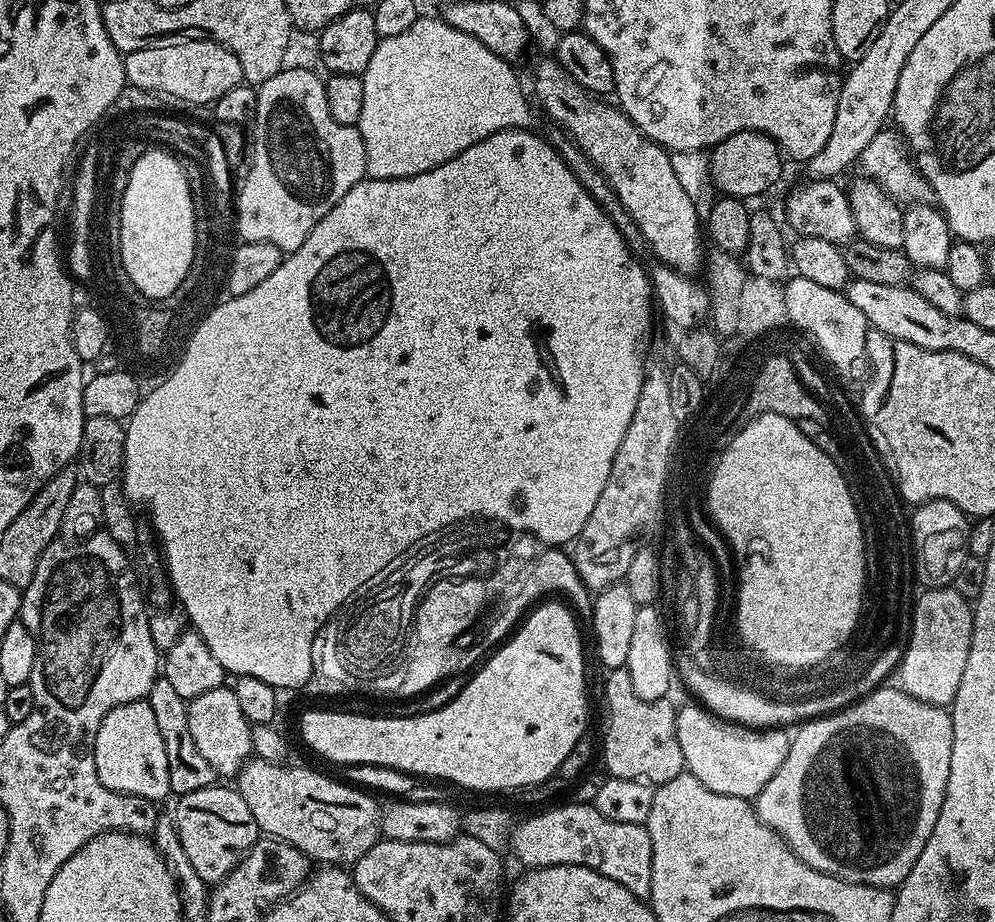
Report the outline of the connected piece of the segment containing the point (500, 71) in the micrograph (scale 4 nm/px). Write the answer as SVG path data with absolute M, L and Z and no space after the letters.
M417 18L414 26L410 26L410 30L404 31L403 34L394 34L394 38L380 40L374 54L370 54L370 62L362 74L364 82L362 86L362 118L358 127L362 134L362 142L366 146L367 179L401 180L418 174L426 174L426 170L434 170L438 166L442 166L442 162L450 162L450 158L462 154L462 150L470 150L470 146L474 146L474 142L482 142L482 138L490 138L490 134L494 134L498 130L531 129L533 127L533 105L530 100L530 105L528 105L528 100L524 97L524 88L520 85L520 80L512 68L515 67L509 61L498 58L498 54L494 54L494 50L486 50L486 46L482 46L482 42L478 42L478 38L470 38L470 34L462 34L462 30L454 30L440 18L436 18L436 20Z

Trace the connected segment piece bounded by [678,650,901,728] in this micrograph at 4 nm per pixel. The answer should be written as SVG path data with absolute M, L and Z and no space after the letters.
M684 650L678 656L679 664L684 667L684 673L678 676L679 683L684 684L684 688L689 692L689 697L695 698L699 703L703 704L709 712L712 712L718 718L729 720L735 724L741 724L747 728L783 728L785 726L796 726L801 722L807 722L821 714L839 712L840 709L848 707L849 704L856 703L861 696L868 696L874 689L881 687L889 679L884 673L884 668L889 668L893 673L897 671L892 665L892 660L900 660L900 655L895 650L888 652L883 656L880 663L876 664L872 672L864 677L864 681L859 689L844 689L844 692L835 693L834 695L822 699L817 703L811 703L810 706L796 707L796 705L775 705L768 704L768 701L760 700L754 697L752 691L750 693L740 692L739 689L728 688L728 685L720 684L718 675L708 673L702 668L696 668L697 661L691 652Z

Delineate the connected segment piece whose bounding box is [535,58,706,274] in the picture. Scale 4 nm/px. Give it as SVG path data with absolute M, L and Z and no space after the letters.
M554 58L540 60L536 64L536 100L537 105L540 103L544 107L547 119L572 137L574 143L586 154L588 164L612 187L617 202L628 211L633 226L640 231L641 238L652 247L653 254L660 259L657 261L663 267L673 268L676 272L696 274L692 272L698 271L699 268L701 271L706 260L702 218L694 210L694 202L690 202L686 190L682 189L681 183L678 182L669 153L636 128L631 118L615 103L607 104L607 99L597 98L593 93L587 92Z

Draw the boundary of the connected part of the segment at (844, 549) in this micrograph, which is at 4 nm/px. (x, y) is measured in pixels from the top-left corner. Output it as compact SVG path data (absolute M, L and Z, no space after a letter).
M773 411L762 414L761 416L754 417L752 420L748 421L737 431L734 437L728 443L728 447L719 455L716 466L711 471L710 479L707 481L706 490L708 490L708 508L712 511L712 516L716 519L715 527L718 529L720 536L726 541L728 548L730 549L731 555L734 557L735 567L738 569L740 567L740 574L738 570L738 580L740 576L740 597L736 600L736 612L734 608L734 620L736 616L736 624L740 627L740 637L739 639L743 642L751 642L751 644L756 644L758 649L769 649L771 653L775 655L776 658L785 660L786 662L791 662L797 664L799 662L806 662L809 659L816 658L828 652L829 648L835 647L840 640L844 639L844 632L851 627L851 621L855 619L857 604L863 604L860 601L860 593L865 590L866 587L866 576L864 580L864 547L866 547L866 541L864 539L863 526L860 523L860 514L855 508L854 500L850 496L850 487L846 484L846 478L838 470L838 466L829 458L822 450L818 448L809 438L807 438L796 425L796 421L790 418L784 417L782 414L776 414Z

